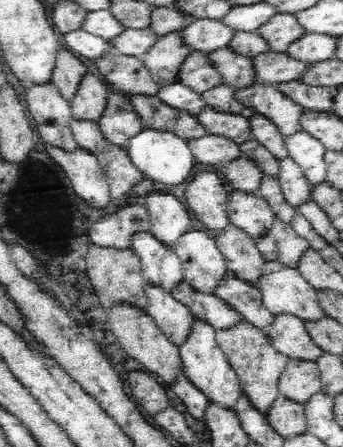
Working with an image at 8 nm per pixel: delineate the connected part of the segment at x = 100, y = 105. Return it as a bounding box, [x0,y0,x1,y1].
[70,72,107,119]

